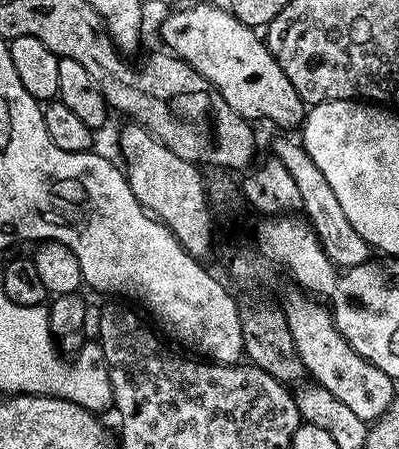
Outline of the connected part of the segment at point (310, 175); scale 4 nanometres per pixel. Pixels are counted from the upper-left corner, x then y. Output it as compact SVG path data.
M281 137L274 141L272 154L274 158L282 161L291 177L295 180L295 185L299 188L302 212L306 217L310 227L316 234L320 250L327 253L327 257L339 269L357 267L370 260L371 248L369 243L359 237L355 232L355 227L348 221L347 215L340 208L340 202L336 200L335 193L332 192L331 185L327 177L323 176L315 161L311 160L304 146L298 140Z

